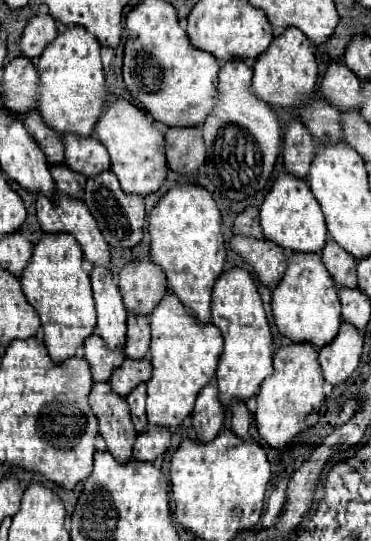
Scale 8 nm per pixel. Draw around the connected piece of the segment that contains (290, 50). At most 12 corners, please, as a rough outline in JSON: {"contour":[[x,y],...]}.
{"contour":[[290,26],[256,58],[252,90],[272,106],[314,92],[310,40]]}

